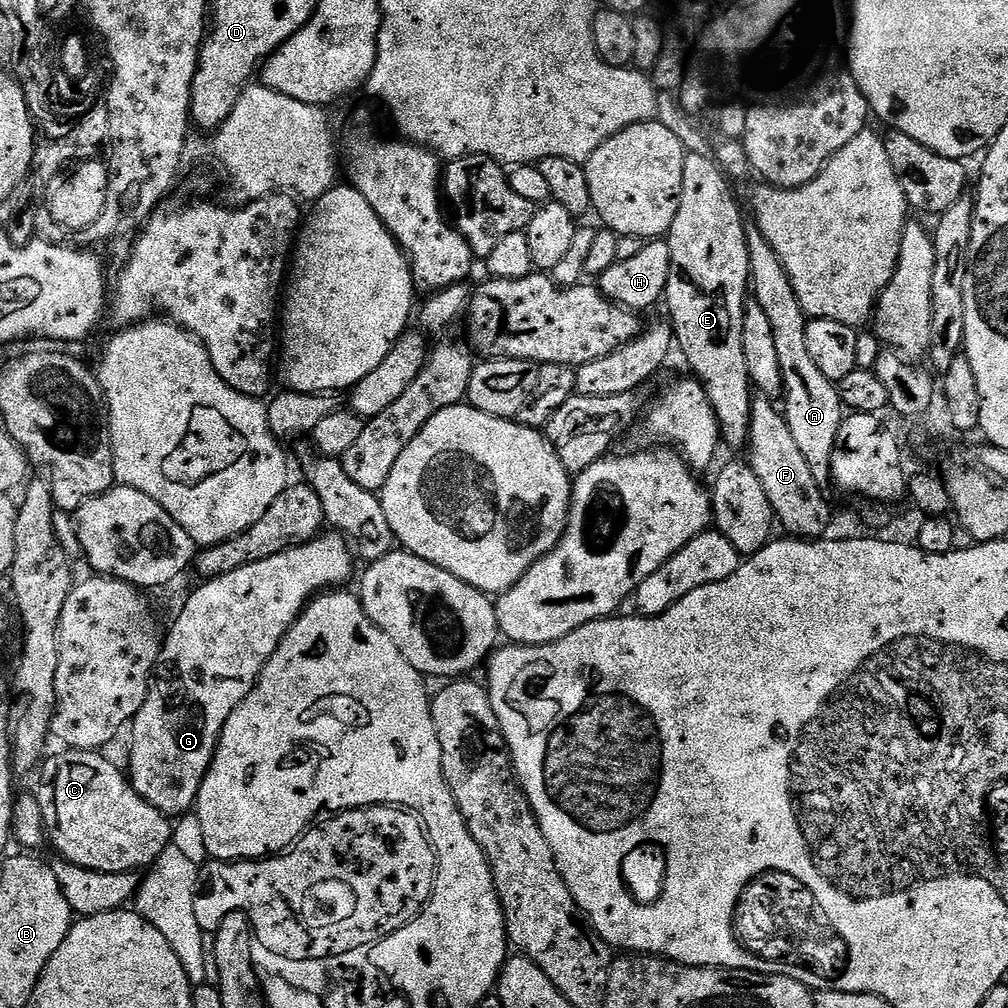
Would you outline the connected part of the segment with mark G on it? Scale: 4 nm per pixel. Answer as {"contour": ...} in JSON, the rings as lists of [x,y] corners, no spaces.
{"contour":[[[335,530],[325,531],[323,534],[315,536],[312,540],[307,540],[304,544],[293,544],[291,548],[282,550],[282,554],[274,554],[270,558],[262,558],[262,562],[250,562],[250,566],[242,566],[225,576],[219,576],[213,580],[204,580],[201,588],[196,588],[192,592],[192,597],[180,608],[180,613],[176,616],[176,621],[172,624],[172,629],[167,629],[166,635],[162,640],[160,659],[154,669],[155,679],[148,685],[146,702],[138,710],[138,714],[130,722],[130,732],[132,728],[132,745],[128,748],[128,768],[126,775],[132,785],[132,789],[138,793],[150,806],[154,806],[158,811],[163,812],[169,818],[179,818],[185,813],[193,811],[196,799],[200,793],[200,787],[204,781],[204,775],[208,773],[208,767],[212,764],[212,759],[216,753],[216,743],[220,740],[222,730],[234,714],[234,710],[250,694],[252,687],[258,682],[266,662],[278,650],[282,638],[290,630],[290,626],[300,617],[309,600],[325,590],[335,589],[337,586],[344,586],[352,576],[352,560],[354,552],[350,547],[349,541]]]}

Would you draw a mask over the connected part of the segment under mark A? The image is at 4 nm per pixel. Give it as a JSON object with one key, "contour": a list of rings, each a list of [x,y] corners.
{"contour":[[[746,227],[746,246],[752,271],[750,292],[758,306],[762,306],[762,311],[766,313],[770,326],[774,329],[778,362],[782,365],[782,411],[790,426],[790,434],[794,434],[794,443],[806,457],[810,474],[814,474],[814,478],[824,486],[829,483],[832,474],[834,442],[838,438],[838,430],[846,415],[846,409],[840,400],[840,390],[810,359],[810,354],[806,350],[808,320],[798,302],[798,294],[794,294],[794,286],[790,286],[790,274],[786,274],[778,254],[774,254],[774,248],[770,246],[770,242],[766,242],[760,228]]]}

